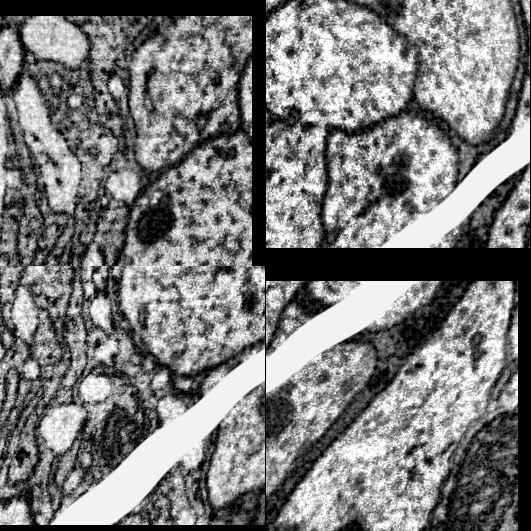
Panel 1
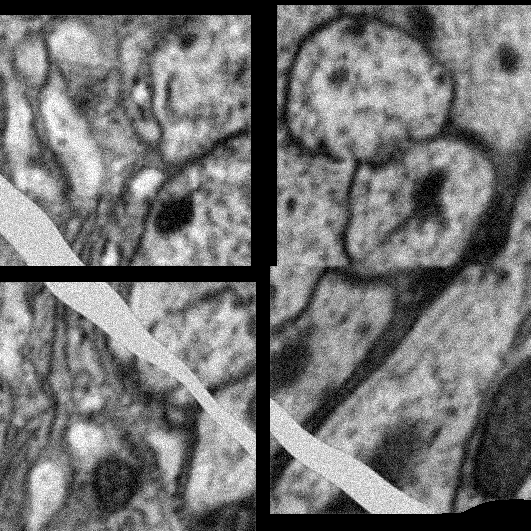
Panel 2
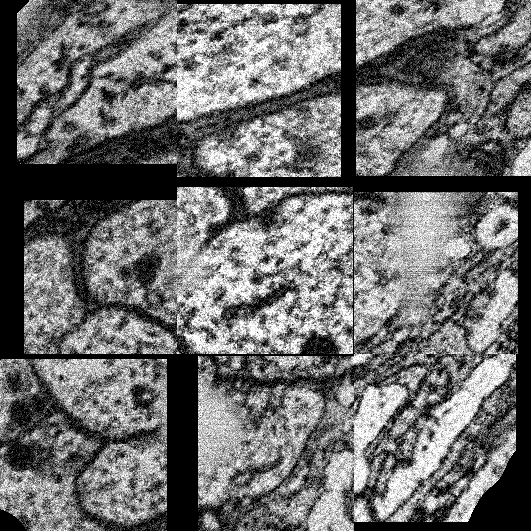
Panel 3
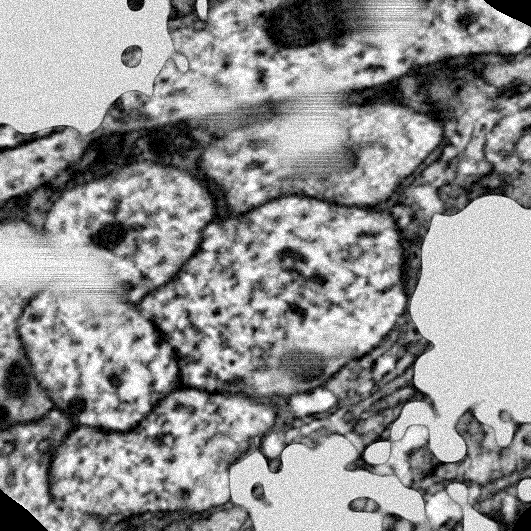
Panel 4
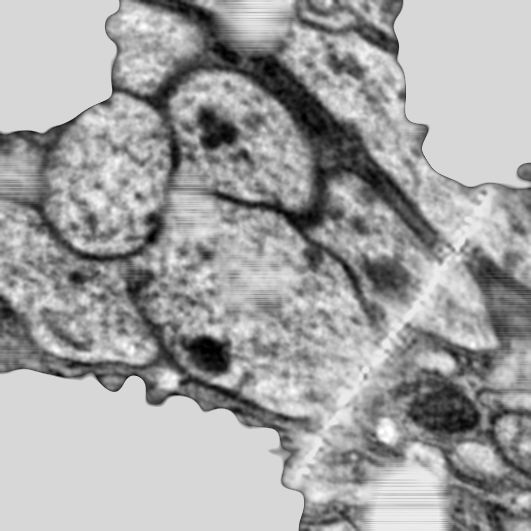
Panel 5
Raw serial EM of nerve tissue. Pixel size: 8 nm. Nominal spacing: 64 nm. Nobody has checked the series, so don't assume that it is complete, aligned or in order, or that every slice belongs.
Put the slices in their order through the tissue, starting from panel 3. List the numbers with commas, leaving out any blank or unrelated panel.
3, 5, 1, 2, 4

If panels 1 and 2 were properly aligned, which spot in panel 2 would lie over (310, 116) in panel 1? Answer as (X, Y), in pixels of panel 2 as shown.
(338, 153)

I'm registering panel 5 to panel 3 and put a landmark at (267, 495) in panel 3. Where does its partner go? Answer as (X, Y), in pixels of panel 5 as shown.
(45, 351)

